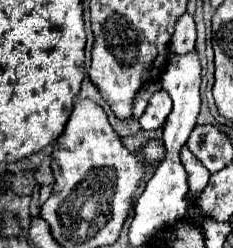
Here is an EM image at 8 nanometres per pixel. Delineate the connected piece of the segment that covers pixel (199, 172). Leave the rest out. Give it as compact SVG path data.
M182 148L180 152L180 160L182 160L182 166L188 174L188 188L190 188L190 202L196 202L202 194L202 190L206 188L208 180L210 180L210 172L206 172L206 168L202 166L202 162L188 150L188 148Z

